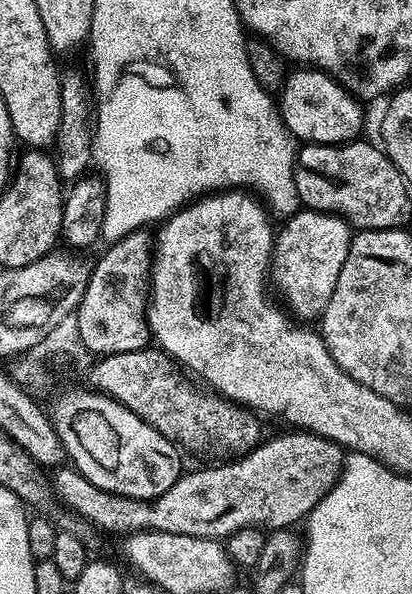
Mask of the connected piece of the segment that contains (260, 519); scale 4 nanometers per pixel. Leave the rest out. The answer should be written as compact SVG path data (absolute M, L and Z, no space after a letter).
M290 429L288 433L269 439L263 440L245 455L210 465L214 467L185 472L173 483L172 488L152 499L124 497L100 489L73 467L62 467L55 472L54 491L80 516L110 533L131 535L137 531L158 531L205 539L226 539L242 527L257 526L269 530L291 528L309 516L314 506L334 488L342 476L344 448L322 435L301 429Z

